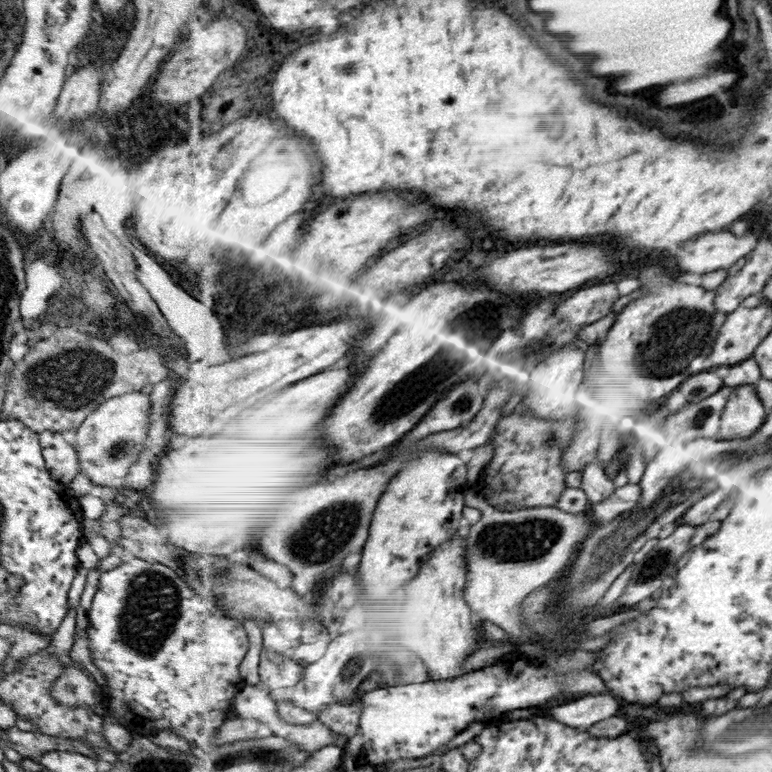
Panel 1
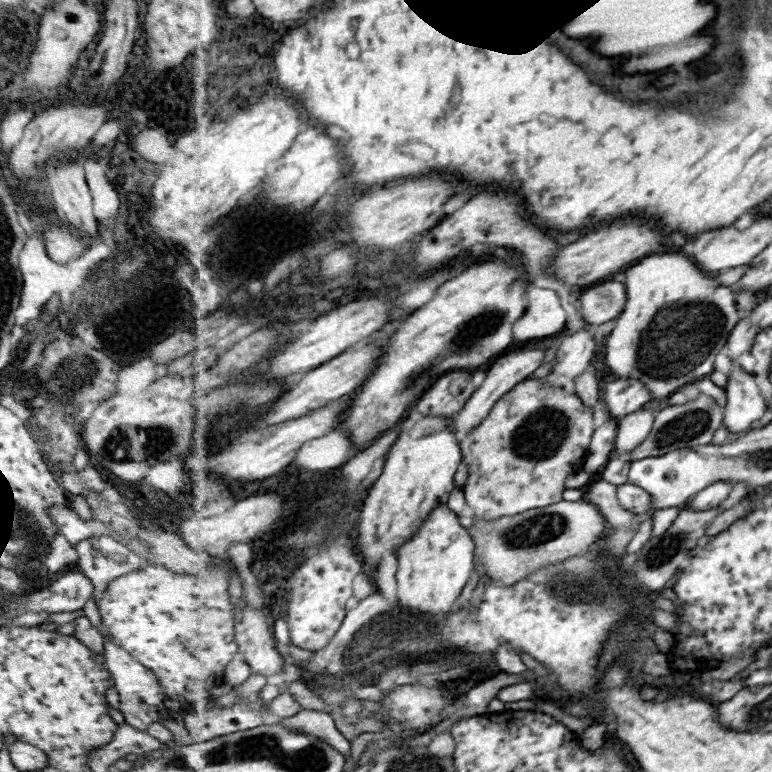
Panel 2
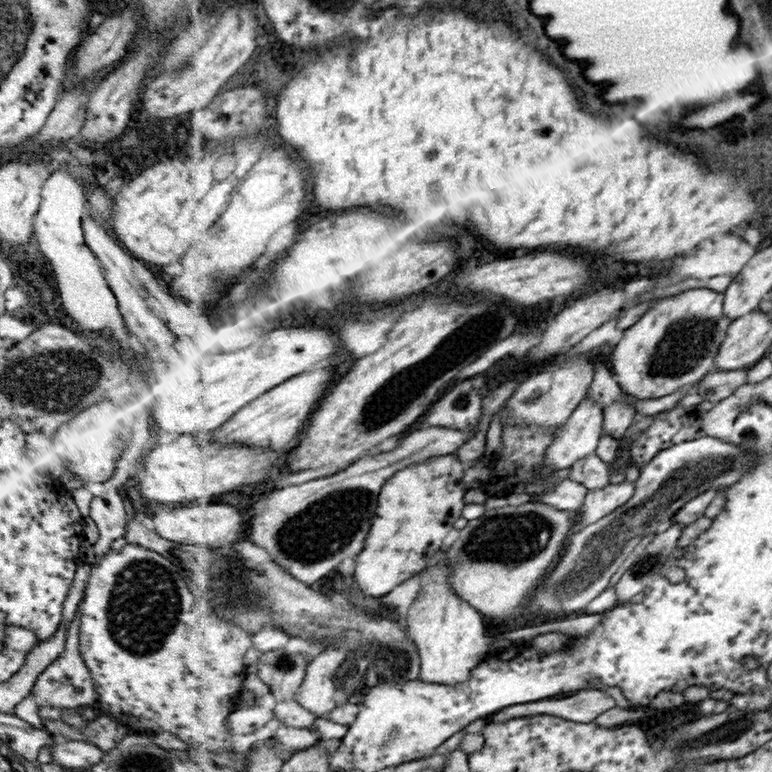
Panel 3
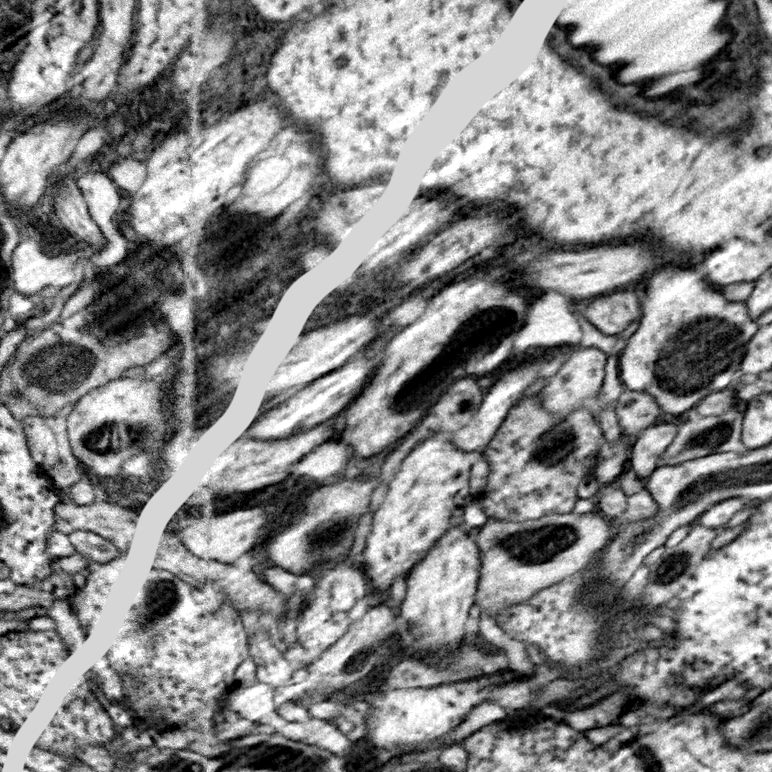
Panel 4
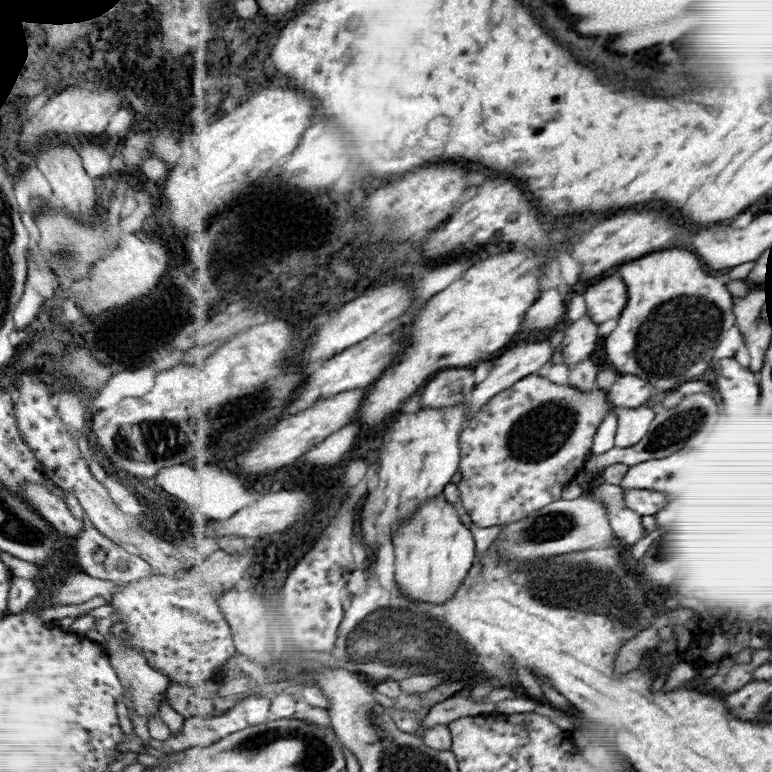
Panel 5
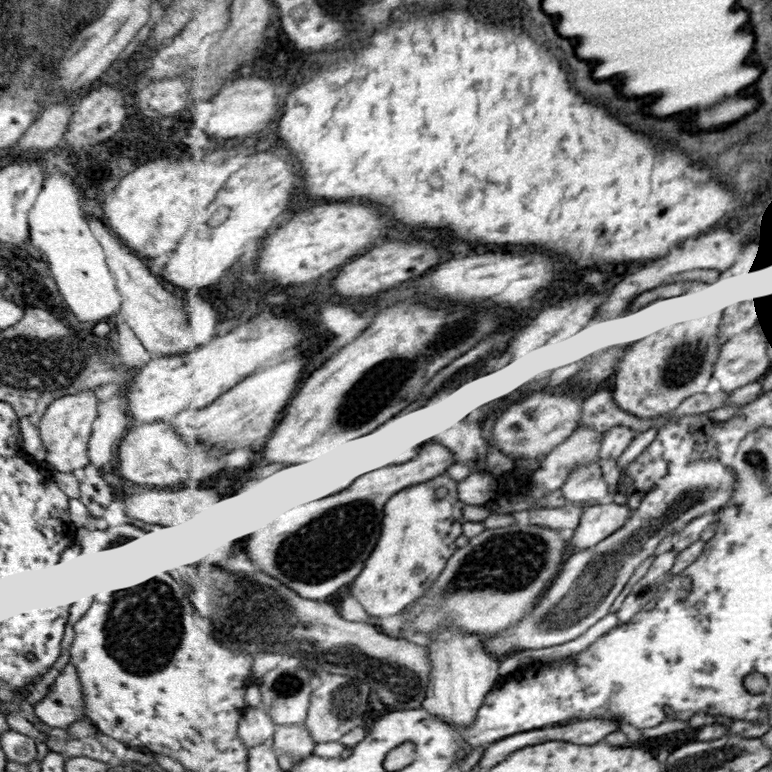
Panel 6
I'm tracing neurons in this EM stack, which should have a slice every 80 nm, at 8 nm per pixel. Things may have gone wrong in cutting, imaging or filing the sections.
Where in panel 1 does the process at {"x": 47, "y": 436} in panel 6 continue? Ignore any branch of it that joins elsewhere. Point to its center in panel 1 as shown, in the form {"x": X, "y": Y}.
{"x": 107, "y": 443}

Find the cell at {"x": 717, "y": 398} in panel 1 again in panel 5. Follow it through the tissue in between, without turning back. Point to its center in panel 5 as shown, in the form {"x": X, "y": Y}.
{"x": 689, "y": 426}

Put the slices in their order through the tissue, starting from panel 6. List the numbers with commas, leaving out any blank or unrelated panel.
6, 3, 1, 4, 2, 5

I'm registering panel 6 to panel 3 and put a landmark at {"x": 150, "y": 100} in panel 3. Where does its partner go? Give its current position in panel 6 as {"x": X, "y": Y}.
{"x": 152, "y": 92}

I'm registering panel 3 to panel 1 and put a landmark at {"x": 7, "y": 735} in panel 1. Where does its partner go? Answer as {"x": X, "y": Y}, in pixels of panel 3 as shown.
{"x": 5, "y": 729}

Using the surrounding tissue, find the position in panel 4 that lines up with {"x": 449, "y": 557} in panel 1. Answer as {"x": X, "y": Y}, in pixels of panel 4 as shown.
{"x": 454, "y": 562}

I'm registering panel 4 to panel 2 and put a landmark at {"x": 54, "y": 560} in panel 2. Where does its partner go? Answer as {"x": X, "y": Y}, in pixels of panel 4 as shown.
{"x": 42, "y": 552}

